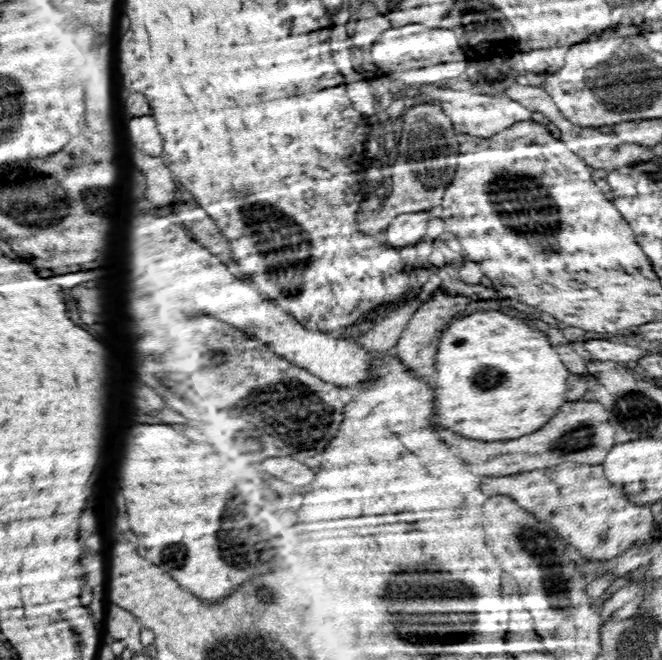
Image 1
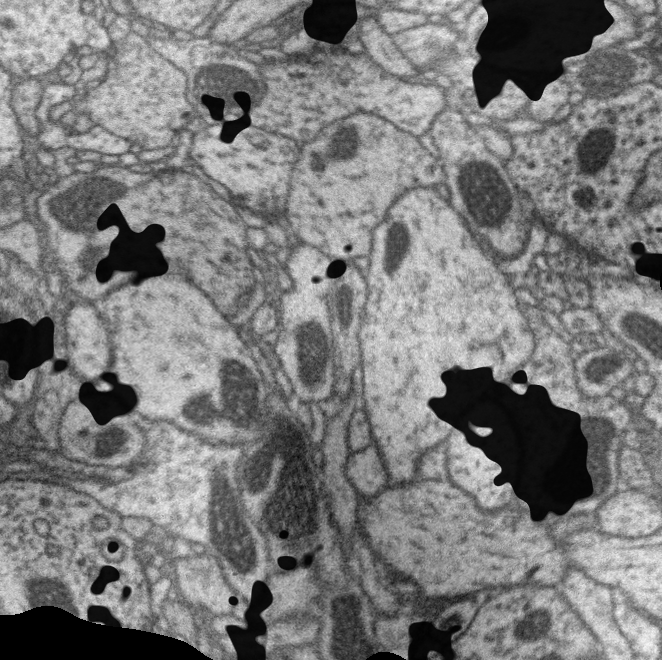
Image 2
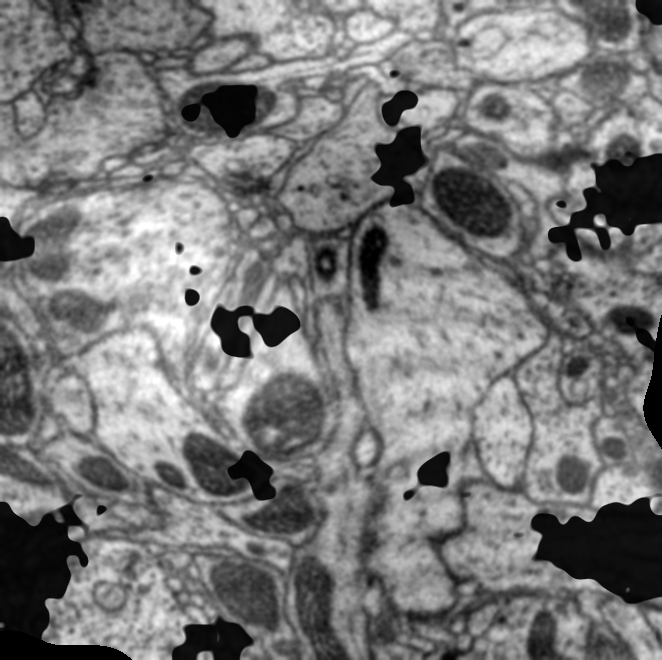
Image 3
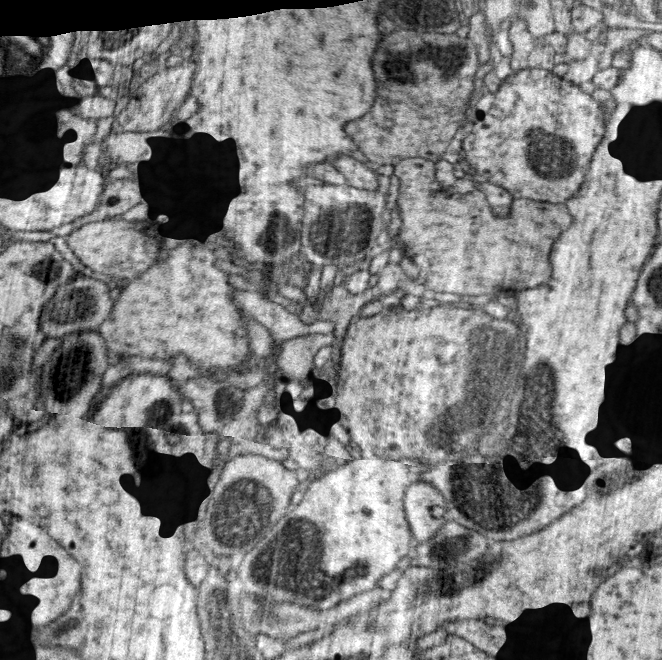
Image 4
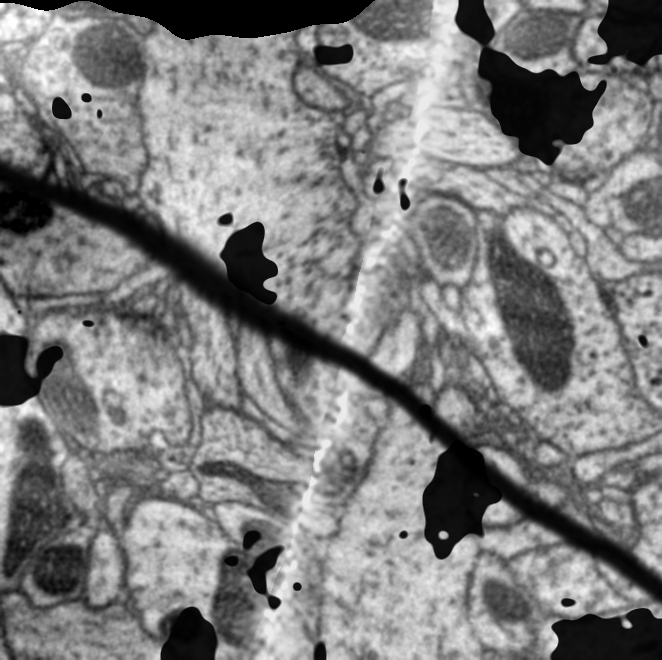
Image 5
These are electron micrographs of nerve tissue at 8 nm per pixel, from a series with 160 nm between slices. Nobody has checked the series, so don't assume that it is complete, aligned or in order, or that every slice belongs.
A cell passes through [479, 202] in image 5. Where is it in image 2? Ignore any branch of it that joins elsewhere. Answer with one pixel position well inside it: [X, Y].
[303, 94]

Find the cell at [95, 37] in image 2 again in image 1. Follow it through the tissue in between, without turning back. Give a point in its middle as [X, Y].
[13, 75]

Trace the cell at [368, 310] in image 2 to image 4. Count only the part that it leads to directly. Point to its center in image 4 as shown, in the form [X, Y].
[96, 478]

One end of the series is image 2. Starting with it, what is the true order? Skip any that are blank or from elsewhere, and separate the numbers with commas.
2, 3, 4, 5, 1

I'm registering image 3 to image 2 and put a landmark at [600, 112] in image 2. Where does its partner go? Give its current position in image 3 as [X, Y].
[609, 125]

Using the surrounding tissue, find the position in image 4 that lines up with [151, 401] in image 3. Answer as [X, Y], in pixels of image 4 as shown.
[350, 481]

